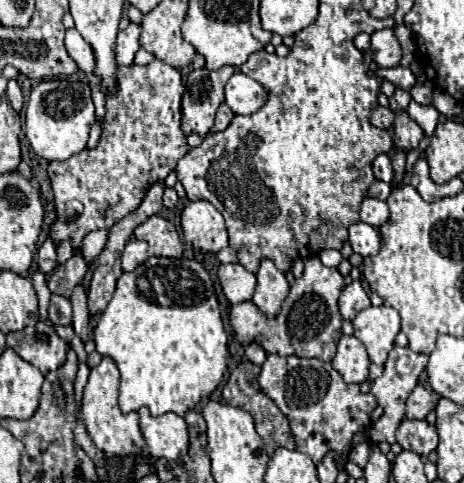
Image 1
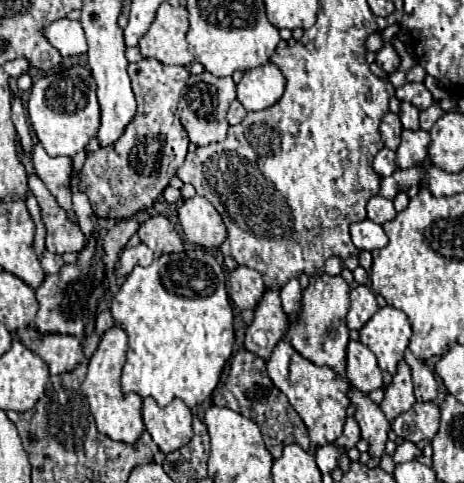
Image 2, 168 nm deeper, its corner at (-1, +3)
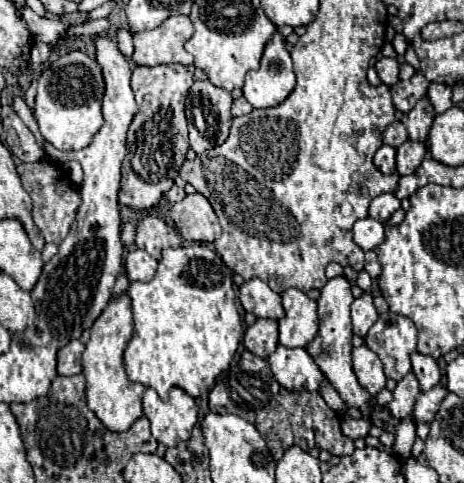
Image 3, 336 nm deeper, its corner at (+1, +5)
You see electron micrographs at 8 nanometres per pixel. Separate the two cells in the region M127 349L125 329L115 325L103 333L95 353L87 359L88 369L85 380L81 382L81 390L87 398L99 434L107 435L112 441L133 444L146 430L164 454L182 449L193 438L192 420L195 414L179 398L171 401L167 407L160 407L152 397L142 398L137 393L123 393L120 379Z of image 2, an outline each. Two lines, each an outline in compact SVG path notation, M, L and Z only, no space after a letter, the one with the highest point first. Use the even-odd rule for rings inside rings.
M118 325L107 329L95 353L87 359L88 369L85 380L81 382L81 390L87 398L99 434L107 435L112 441L133 444L146 429L142 418L143 398L137 393L123 393L120 386L127 349L128 336L125 329Z
M152 397L143 398L145 429L164 454L182 449L193 438L194 415L182 399L176 398L167 407L160 407Z

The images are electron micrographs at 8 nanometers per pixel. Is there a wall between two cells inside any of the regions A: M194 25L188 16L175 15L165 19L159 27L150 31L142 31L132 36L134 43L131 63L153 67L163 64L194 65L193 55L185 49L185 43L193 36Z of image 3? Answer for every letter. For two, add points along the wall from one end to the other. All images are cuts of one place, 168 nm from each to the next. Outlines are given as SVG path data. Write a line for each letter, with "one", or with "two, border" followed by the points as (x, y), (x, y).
A: one

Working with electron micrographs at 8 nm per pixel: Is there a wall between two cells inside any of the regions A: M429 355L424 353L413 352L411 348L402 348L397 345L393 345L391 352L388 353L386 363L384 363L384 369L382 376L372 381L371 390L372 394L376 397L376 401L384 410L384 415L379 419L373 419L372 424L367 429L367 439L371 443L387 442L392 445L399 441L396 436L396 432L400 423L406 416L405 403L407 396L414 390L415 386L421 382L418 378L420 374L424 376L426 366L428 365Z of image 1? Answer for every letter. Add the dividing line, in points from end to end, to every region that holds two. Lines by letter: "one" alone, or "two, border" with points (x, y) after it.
A: one

